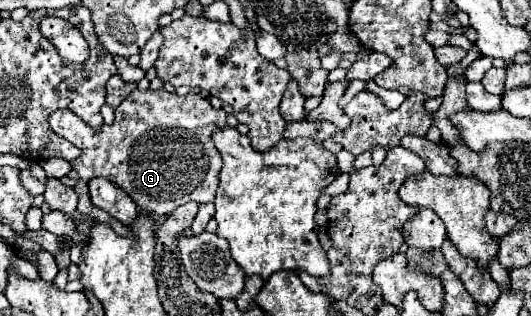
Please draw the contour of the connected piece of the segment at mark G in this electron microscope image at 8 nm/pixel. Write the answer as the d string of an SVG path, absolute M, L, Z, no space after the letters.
M161 88L161 90L143 90L143 92L133 90L115 110L115 122L111 126L105 124L97 132L69 110L53 112L49 118L49 124L65 140L81 148L83 154L71 162L73 170L79 174L81 180L89 182L97 176L103 176L111 180L113 184L121 186L121 190L133 198L133 202L139 206L141 212L167 216L175 208L187 202L197 202L197 204L213 202L215 190L219 184L219 170L223 162L221 162L221 154L217 152L211 140L211 134L217 128L225 128L225 118L227 118L227 112L223 108L219 110L213 108L209 100L203 98L201 94L189 92L187 96L177 96Z

